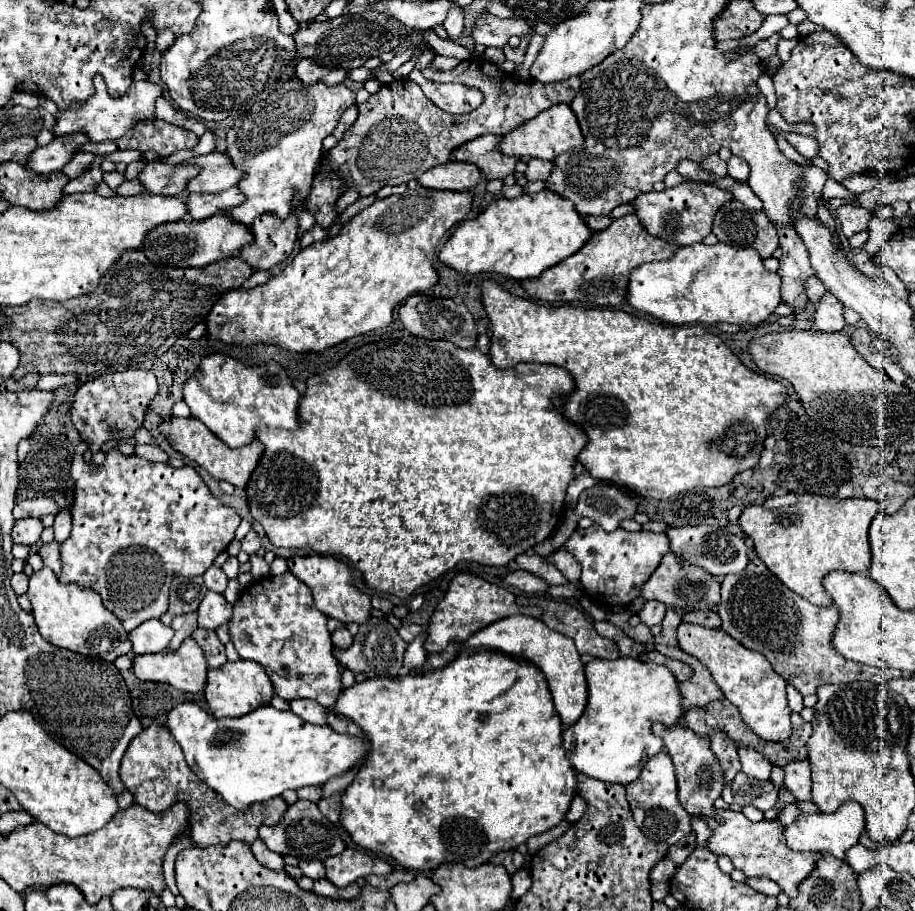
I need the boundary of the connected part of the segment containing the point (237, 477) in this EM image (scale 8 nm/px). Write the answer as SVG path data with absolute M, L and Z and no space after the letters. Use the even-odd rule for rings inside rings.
M173 416L171 420L159 424L159 432L161 432L161 436L165 436L169 440L169 444L179 454L197 462L215 480L227 480L237 488L245 488L245 482L249 480L249 474L253 472L253 466L257 466L257 458L261 456L259 440L253 440L251 444L241 446L241 448L229 448L223 442L217 442L217 438L213 438L213 434L209 434L209 430L205 430L205 426L201 426L201 422L197 422L197 418L191 418L191 416L189 418Z

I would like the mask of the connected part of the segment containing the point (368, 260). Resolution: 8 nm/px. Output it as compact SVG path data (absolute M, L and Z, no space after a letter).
M423 186L407 190L401 196L375 200L371 206L355 214L333 238L303 248L279 276L273 276L251 290L225 292L207 316L209 338L219 338L227 344L239 346L265 342L291 352L321 352L357 334L385 328L391 324L391 312L397 304L413 294L427 292L439 282L439 272L433 264L437 246L455 224L465 220L471 202L473 192L431 190Z

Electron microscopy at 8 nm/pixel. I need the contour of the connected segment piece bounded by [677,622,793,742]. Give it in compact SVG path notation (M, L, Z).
M681 622L677 626L677 644L683 652L695 656L709 668L713 680L723 690L725 698L739 708L741 718L751 728L751 732L769 742L781 742L791 736L793 728L789 720L791 710L785 698L785 680L773 670L763 654L745 648L723 630L701 628L699 624L687 622Z

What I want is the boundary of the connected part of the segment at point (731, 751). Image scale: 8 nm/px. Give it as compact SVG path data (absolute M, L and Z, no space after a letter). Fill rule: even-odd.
M713 734L713 738L711 738L711 750L717 756L717 760L721 764L721 770L723 770L723 776L725 776L725 788L721 792L721 798L723 800L733 800L731 780L741 770L737 748L733 746L733 742L729 738L725 738L725 734Z

